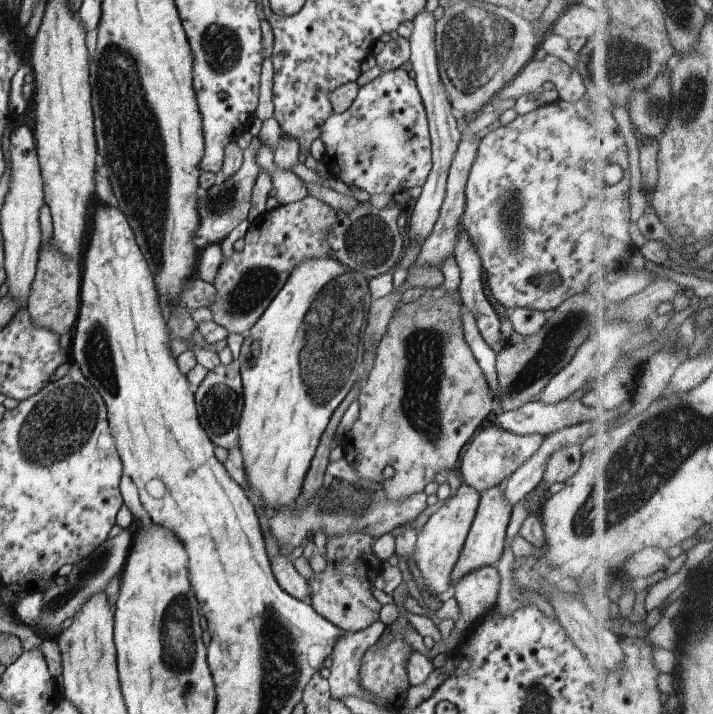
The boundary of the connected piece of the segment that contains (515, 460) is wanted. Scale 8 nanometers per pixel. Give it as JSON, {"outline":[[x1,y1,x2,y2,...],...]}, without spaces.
{"outline":[[488,421,471,437,471,440,460,453,456,473,462,483,480,493,489,487,504,483,526,460,530,459,531,455,538,451,545,438,546,435,541,433,530,435,511,434,493,426]]}

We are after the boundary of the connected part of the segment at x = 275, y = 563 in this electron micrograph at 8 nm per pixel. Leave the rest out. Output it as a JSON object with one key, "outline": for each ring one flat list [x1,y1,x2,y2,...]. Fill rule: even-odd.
{"outline":[[278,553,274,556,271,560,271,570,278,585,293,598,304,601,310,595,306,578,297,572,292,560,286,555]]}

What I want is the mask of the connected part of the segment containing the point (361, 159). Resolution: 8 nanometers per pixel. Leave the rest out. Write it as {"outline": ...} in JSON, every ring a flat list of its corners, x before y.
{"outline":[[404,68,384,71,372,82,359,88,354,103,343,114,333,113,321,127,319,139,326,147,324,162,332,176,348,186,356,185,374,195,377,193,407,193,412,187,422,187,432,169,431,137,427,113,416,82]]}

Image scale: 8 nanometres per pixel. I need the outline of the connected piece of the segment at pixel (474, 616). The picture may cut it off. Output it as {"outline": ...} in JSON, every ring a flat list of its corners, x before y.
{"outline":[[484,566,477,570,471,571,454,586,454,597,460,606,460,618,455,622,452,632,448,634,448,638,442,638,438,643,435,643,430,650,427,660,432,662,433,658,442,654,447,654,450,650,454,650,458,646,461,637,466,634,468,628,478,621,484,614,496,607,497,598,500,588,500,578,496,567]]}

